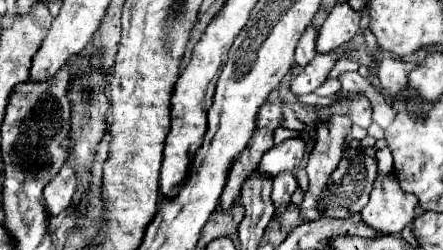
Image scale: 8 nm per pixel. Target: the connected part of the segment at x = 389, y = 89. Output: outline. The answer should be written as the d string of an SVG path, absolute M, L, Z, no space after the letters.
M385 57L379 61L377 77L389 97L395 97L407 85L407 73L413 67L415 67L413 63L405 63L401 59L391 59L391 57Z

